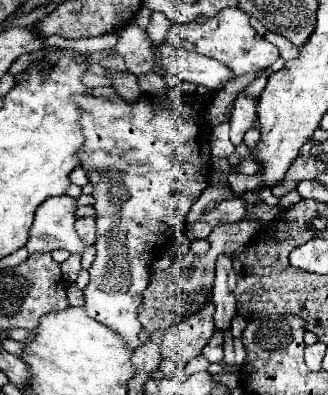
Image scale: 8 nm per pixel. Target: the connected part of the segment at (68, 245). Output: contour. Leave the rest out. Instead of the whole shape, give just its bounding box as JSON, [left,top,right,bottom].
[28,195,84,253]

